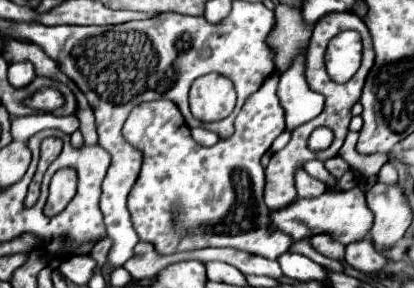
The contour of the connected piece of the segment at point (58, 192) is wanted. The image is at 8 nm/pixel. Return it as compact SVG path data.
M59 170L49 186L49 198L45 204L45 214L53 216L59 214L61 210L65 210L65 206L69 204L69 200L75 194L75 186L77 186L77 176L73 170Z

